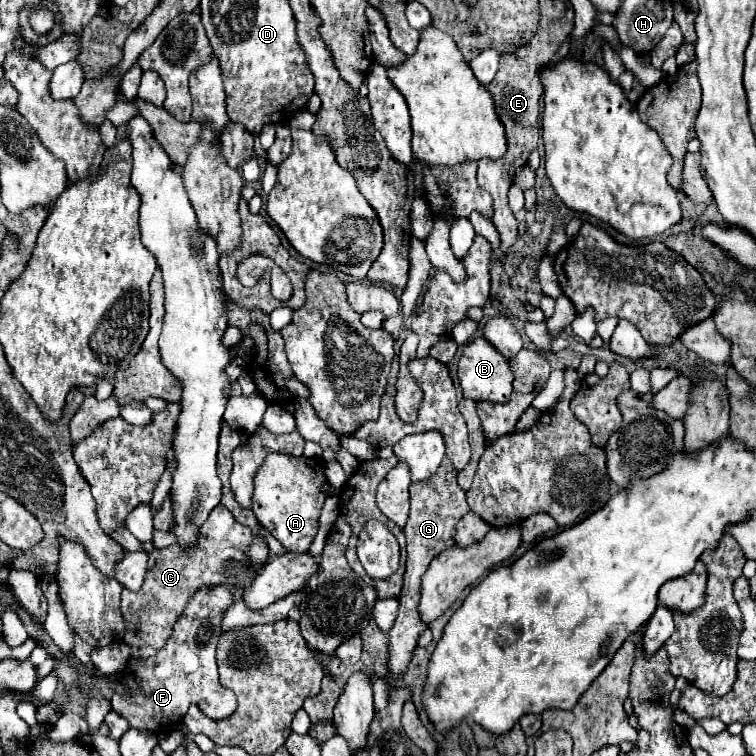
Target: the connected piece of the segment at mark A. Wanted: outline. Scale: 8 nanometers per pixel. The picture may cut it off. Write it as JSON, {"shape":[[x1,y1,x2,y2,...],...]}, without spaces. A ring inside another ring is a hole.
{"shape":[[270,453,264,459,264,465,258,469,258,475,254,479,256,489,254,489,252,511,258,523,262,523,290,553,308,551,312,545,312,539,318,533,318,517,328,497,328,481,324,477,322,467,320,467,320,475,316,467,318,463,314,463,312,467,304,455,288,457,284,453],[266,463,274,463,274,465,266,465]]}

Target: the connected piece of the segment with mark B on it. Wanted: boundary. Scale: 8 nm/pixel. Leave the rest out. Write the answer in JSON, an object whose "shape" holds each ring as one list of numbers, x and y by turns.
{"shape":[[476,337,464,347,458,359,458,377,460,377,460,387,464,397,472,401,504,403,512,393,512,381,514,381,512,369,508,361,484,337]]}

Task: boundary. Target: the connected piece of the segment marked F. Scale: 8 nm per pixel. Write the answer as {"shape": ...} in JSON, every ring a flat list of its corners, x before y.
{"shape":[[218,585,214,589,198,591,178,619,172,637,162,647,160,653,146,659,132,659,122,673,120,681,128,687,126,693,112,695,112,709,126,717,132,727,144,729,156,735,174,731,188,711,190,705,208,703,212,719,226,719,236,709,236,695,224,689,218,679,216,663,216,643,222,635,220,621,226,607,234,601,234,589]]}

